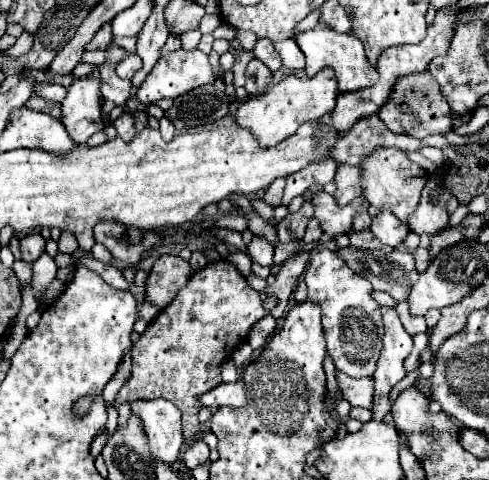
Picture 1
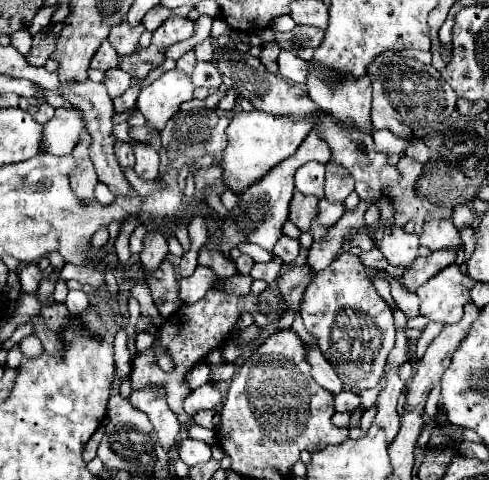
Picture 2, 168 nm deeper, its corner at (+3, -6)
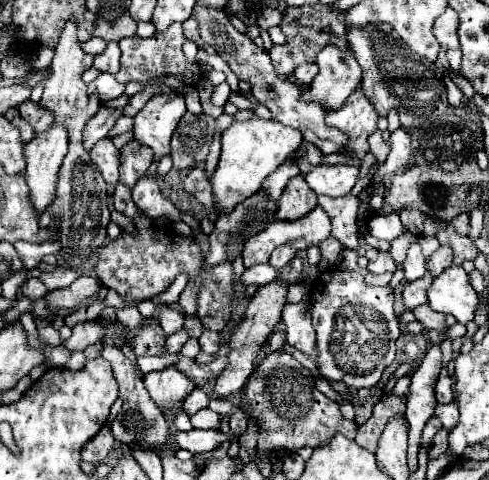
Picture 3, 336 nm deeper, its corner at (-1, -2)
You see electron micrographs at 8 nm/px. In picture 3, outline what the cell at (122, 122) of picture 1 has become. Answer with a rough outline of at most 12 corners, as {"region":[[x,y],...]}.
{"region":[[137,143],[121,149],[119,181],[133,187],[151,165],[153,151]]}

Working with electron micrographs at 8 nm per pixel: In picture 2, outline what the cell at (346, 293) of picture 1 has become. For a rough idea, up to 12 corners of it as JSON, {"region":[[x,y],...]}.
{"region":[[341,253],[303,293],[305,329],[345,385],[379,383],[393,311]]}

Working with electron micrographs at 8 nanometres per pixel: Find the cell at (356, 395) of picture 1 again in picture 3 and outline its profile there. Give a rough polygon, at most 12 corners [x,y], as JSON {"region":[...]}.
{"region":[[287,303],[287,343],[317,359],[309,303]]}

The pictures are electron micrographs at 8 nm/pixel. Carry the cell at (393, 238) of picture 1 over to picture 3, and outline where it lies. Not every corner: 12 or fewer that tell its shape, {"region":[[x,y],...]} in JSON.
{"region":[[413,243],[403,261],[407,281],[421,279],[425,257],[421,245]]}

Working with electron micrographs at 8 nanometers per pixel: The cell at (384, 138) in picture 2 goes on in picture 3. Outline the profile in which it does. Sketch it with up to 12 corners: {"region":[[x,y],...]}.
{"region":[[381,131],[369,137],[371,153],[383,163],[389,155],[389,143],[381,139]]}

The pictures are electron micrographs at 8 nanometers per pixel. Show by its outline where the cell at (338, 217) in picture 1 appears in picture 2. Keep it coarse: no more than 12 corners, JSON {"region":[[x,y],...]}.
{"region":[[295,191],[289,219],[309,231],[317,217],[317,197]]}

